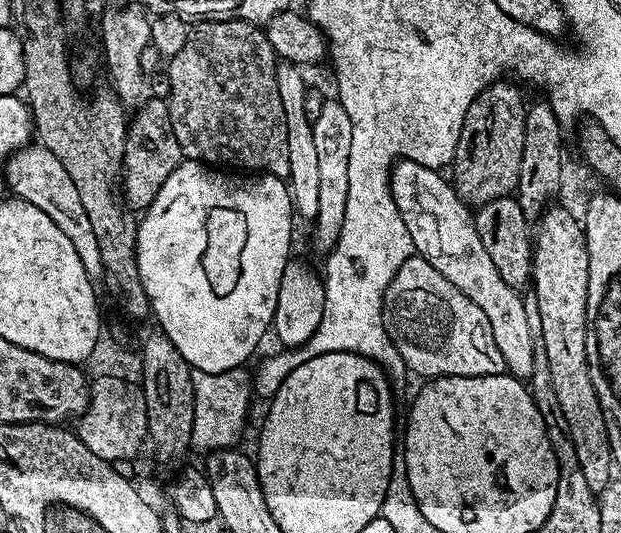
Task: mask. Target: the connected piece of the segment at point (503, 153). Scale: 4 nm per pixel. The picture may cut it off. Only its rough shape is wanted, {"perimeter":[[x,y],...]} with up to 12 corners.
{"perimeter":[[499,79],[468,107],[452,184],[477,207],[517,190],[527,102]]}

